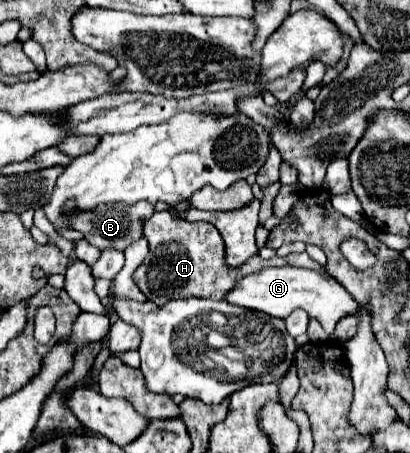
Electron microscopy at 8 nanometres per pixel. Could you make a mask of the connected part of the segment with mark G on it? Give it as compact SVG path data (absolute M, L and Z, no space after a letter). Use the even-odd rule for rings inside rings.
M268 266L256 274L248 274L234 284L234 288L224 296L224 300L234 306L258 310L276 318L286 318L294 308L302 308L308 312L310 318L316 318L328 334L334 332L334 326L340 318L356 314L358 310L358 302L344 290L344 286L340 286L340 282L336 282L334 278L326 278L314 270L294 266Z

